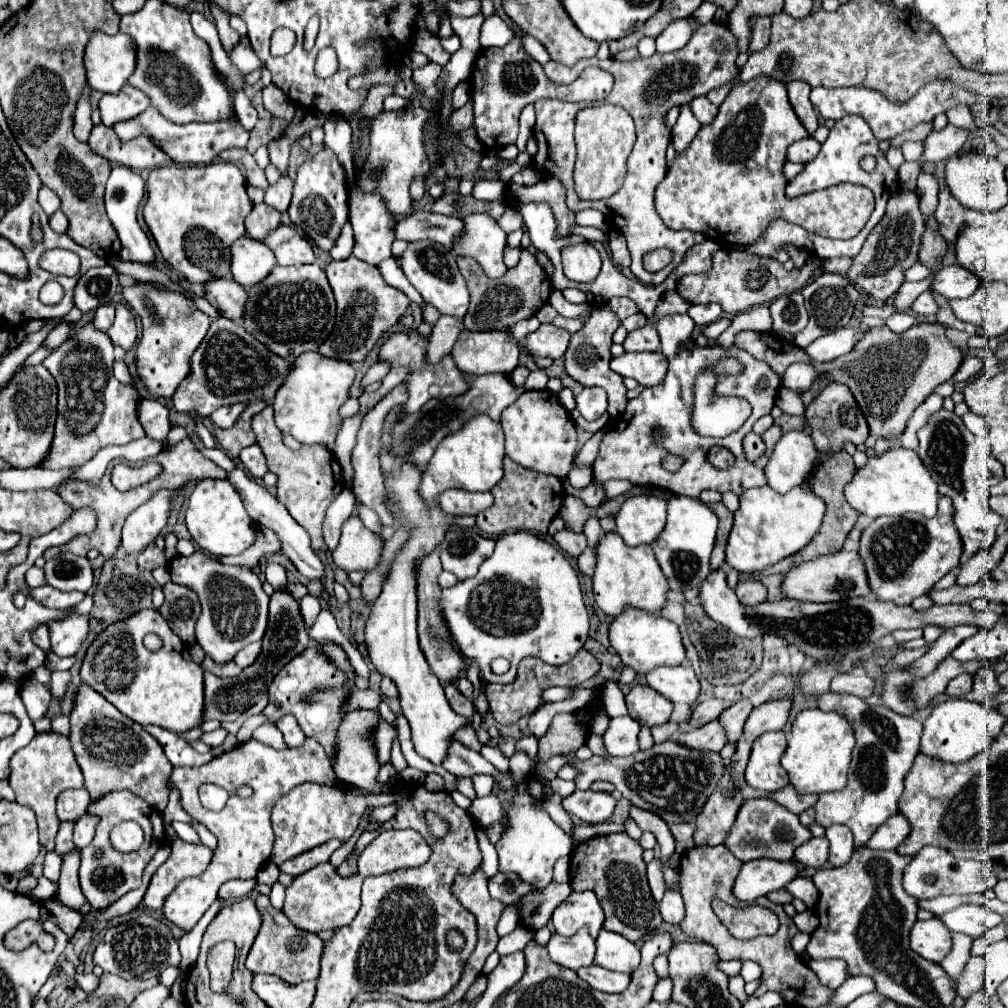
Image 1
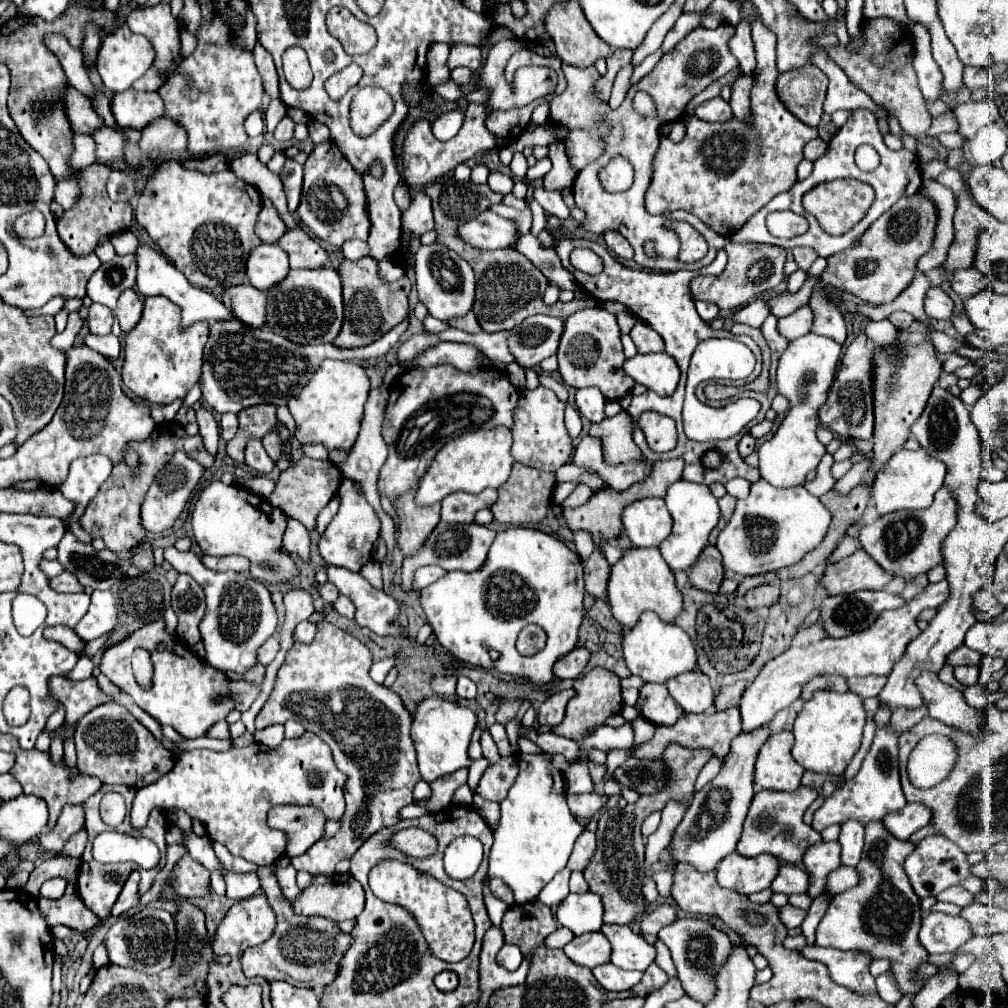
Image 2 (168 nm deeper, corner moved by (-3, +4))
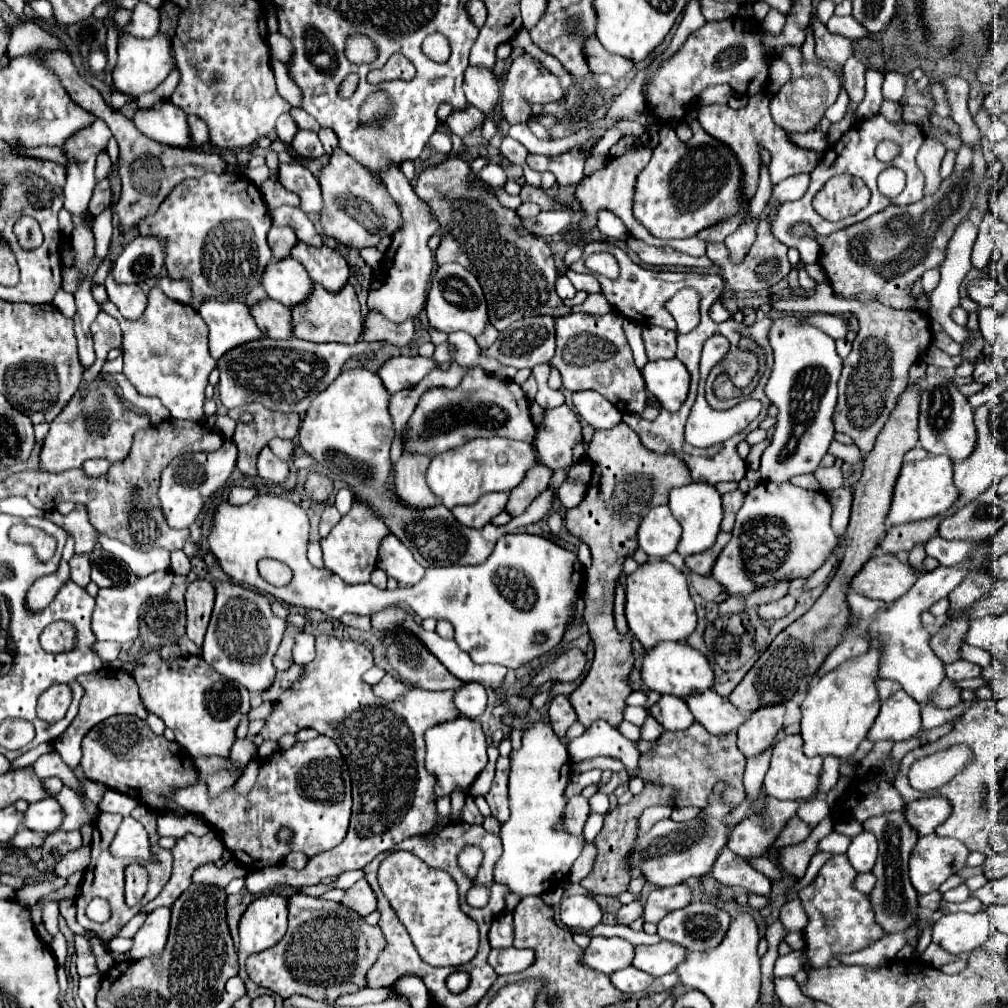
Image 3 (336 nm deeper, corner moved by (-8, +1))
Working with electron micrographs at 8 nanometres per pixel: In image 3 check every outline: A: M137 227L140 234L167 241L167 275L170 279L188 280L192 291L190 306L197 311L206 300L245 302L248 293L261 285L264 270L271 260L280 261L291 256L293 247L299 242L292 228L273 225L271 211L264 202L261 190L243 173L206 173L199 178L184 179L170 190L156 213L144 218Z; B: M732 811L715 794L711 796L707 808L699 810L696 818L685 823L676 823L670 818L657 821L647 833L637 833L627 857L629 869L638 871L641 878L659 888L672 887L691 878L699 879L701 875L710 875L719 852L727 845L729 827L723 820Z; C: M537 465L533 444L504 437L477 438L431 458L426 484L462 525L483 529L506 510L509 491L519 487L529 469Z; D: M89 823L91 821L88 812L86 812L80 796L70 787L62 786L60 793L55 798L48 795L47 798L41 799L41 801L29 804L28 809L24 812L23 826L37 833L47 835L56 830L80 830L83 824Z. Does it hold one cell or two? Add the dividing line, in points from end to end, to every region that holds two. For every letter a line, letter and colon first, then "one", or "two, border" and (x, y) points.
A: two, border (273, 225), (266, 234), (266, 241), (273, 259)
B: one
C: two, border (508, 492), (486, 492), (472, 504), (460, 504), (451, 509)
D: two, border (55, 797), (64, 811), (64, 818), (60, 825), (61, 829)

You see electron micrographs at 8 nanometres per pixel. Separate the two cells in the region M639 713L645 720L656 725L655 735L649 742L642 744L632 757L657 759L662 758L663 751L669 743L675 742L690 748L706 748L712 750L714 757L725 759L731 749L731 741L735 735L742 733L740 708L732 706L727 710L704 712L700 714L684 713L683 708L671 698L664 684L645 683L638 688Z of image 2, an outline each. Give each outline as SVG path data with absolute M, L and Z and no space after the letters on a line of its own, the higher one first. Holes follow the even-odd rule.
M645 683L638 688L639 713L656 726L672 726L684 714L683 708L671 698L664 684Z
M732 706L727 710L714 712L704 712L700 714L684 713L672 726L656 726L655 735L649 742L642 744L636 751L632 752L632 757L657 759L662 758L663 751L669 743L675 742L690 748L706 748L712 750L714 757L725 759L731 749L731 741L735 735L742 733L742 720L740 708Z

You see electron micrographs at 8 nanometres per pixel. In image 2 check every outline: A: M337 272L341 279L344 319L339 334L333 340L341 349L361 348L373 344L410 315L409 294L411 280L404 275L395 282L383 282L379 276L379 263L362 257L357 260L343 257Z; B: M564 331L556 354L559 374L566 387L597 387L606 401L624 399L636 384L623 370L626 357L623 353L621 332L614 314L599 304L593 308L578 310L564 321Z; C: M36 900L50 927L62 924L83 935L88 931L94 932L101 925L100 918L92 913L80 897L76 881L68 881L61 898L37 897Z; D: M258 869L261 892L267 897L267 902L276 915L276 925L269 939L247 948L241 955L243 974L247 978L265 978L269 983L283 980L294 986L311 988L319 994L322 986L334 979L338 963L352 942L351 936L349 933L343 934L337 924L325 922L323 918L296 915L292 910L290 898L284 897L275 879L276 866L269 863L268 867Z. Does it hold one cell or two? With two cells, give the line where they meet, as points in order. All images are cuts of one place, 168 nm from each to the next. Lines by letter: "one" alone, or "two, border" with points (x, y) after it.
A: one
B: one
C: one
D: one

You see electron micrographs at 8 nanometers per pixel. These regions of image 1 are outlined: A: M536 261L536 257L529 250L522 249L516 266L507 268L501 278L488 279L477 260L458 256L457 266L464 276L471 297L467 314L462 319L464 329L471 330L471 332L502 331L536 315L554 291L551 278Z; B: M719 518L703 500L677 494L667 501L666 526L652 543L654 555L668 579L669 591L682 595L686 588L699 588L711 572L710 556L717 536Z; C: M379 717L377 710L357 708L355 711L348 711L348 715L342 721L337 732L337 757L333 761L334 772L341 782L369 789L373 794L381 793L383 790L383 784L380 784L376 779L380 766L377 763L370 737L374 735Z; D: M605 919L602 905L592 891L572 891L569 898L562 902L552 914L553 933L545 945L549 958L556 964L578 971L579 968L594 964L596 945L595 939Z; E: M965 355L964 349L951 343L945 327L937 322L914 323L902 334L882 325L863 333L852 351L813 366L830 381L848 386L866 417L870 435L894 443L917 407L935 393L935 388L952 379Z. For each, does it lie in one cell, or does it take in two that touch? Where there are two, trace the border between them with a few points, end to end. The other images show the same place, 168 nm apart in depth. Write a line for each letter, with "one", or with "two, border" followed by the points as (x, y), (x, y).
A: one
B: one
C: one
D: two, border (555, 933), (568, 936), (584, 928), (595, 938)
E: one

